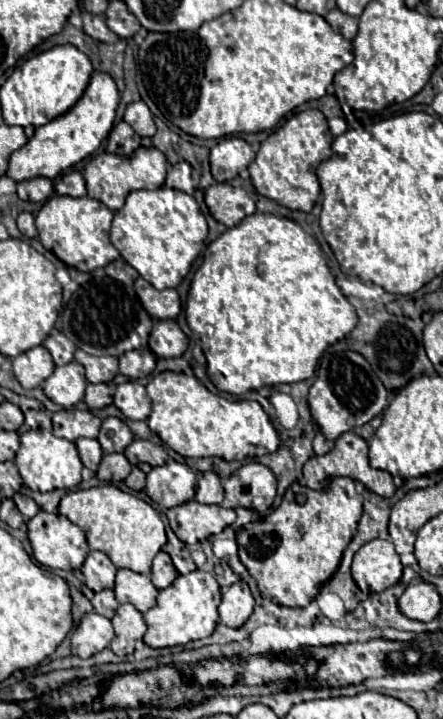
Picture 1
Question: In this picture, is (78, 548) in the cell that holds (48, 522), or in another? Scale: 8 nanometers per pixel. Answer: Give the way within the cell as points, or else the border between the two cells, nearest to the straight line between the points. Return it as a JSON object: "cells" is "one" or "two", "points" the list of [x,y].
{"cells":"one","points":[[74,551]]}

